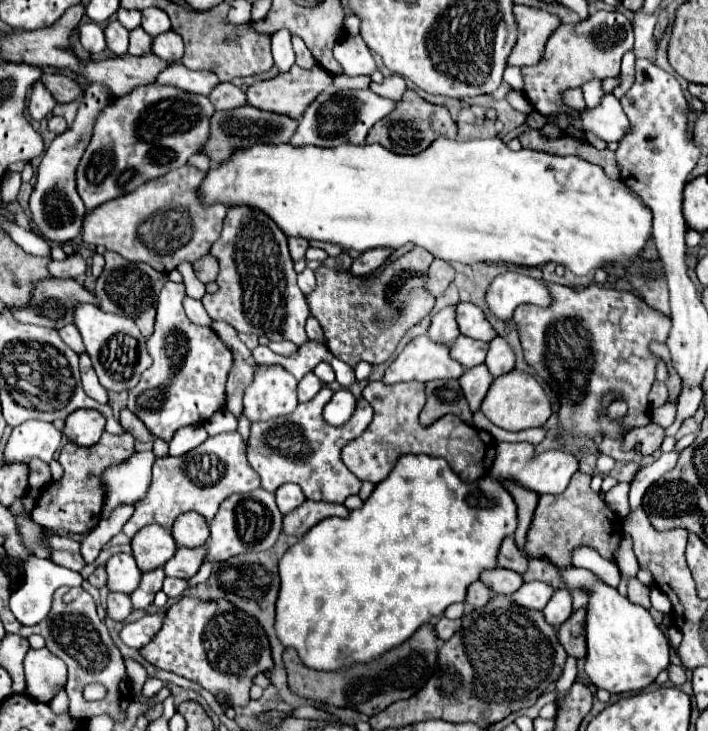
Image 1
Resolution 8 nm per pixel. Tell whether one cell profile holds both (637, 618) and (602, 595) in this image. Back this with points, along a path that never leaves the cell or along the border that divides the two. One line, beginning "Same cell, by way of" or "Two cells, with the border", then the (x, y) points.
Same cell, by way of (615, 617)

